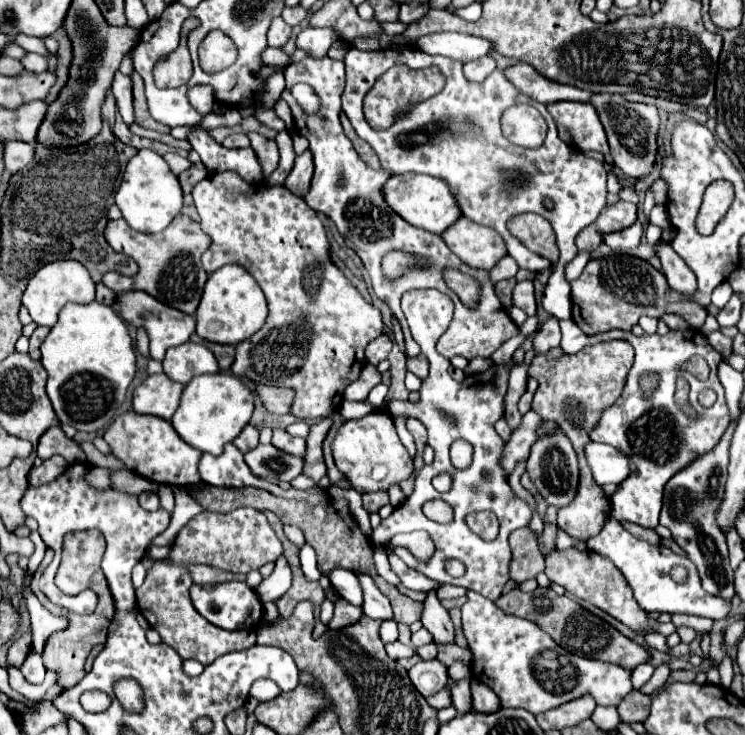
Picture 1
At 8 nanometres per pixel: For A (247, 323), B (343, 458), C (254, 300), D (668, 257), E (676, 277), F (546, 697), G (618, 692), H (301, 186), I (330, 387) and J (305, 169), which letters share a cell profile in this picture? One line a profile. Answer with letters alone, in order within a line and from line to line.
A C
B
D E
F G
H J
I

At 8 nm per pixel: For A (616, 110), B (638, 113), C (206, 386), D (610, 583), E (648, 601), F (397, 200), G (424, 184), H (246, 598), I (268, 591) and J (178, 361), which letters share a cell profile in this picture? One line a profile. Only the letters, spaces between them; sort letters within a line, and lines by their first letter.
A B
C
D
E
F G
H
I
J

